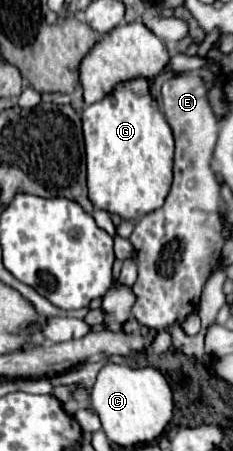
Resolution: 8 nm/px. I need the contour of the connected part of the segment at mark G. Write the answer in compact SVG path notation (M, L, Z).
M144 77L120 81L102 101L96 101L82 111L82 131L86 145L86 181L88 197L96 209L116 213L122 219L134 221L164 205L172 183L174 137L162 113L160 101L152 95L152 83Z

